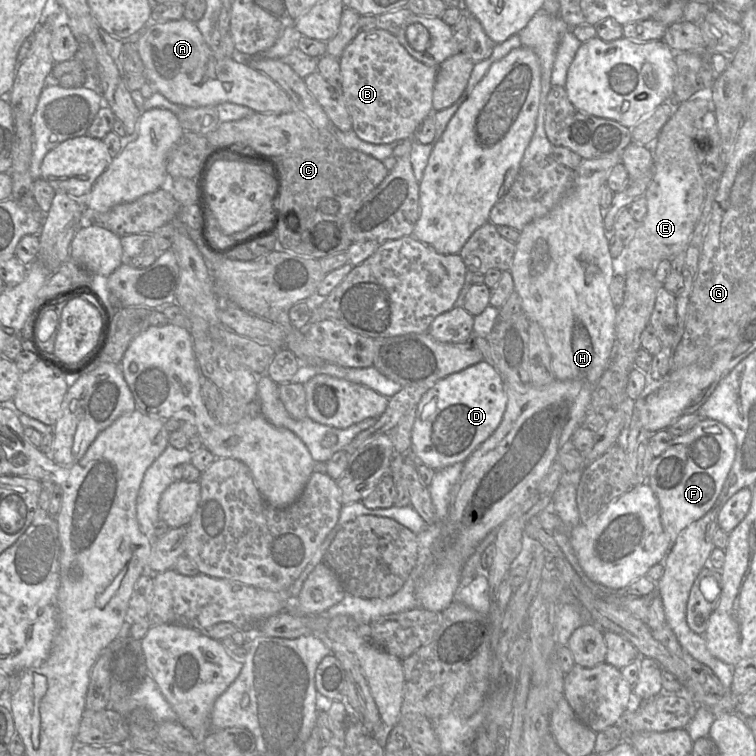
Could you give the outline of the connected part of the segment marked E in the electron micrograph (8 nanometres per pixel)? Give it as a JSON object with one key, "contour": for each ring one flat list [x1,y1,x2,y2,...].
{"contour":[[672,98,631,128,632,143,642,146,656,138,657,142,654,147,654,173,644,194,647,214,626,242,619,263,621,272,654,271,660,261,684,254,700,218,705,195,693,144,695,123,709,110,713,111,713,104,706,99,688,99,676,104,675,98]]}

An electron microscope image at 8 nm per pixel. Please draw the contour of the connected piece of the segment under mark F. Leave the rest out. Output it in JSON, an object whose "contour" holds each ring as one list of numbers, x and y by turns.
{"contour":[[702,419,682,436,674,437,673,444,649,467,649,484,660,505,663,529,670,540,670,549,678,535,688,525,702,518,718,499,736,455,736,439,721,422]]}

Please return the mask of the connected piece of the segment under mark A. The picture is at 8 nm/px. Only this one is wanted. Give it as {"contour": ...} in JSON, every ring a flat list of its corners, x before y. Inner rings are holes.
{"contour":[[184,17,165,23,149,22,136,45,145,67,145,78,174,104,203,107,231,102,263,114,296,110,288,94,265,74,231,58,214,57,197,24]]}

